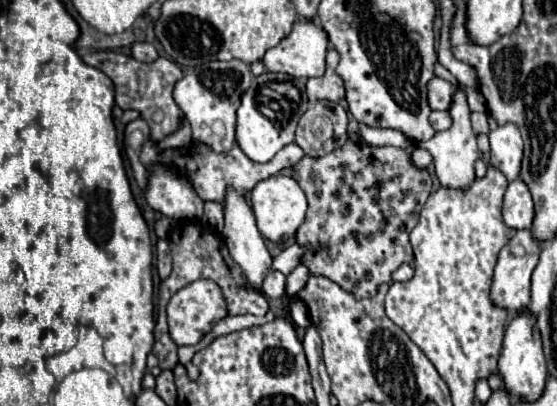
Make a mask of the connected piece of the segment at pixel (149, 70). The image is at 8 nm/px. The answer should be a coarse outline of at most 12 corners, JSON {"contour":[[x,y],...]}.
{"contour":[[121,51],[83,61],[115,85],[115,105],[135,109],[151,139],[181,127],[177,63],[141,63]]}

